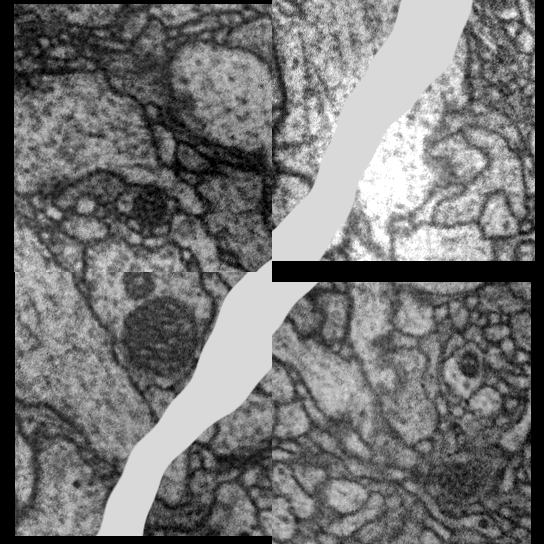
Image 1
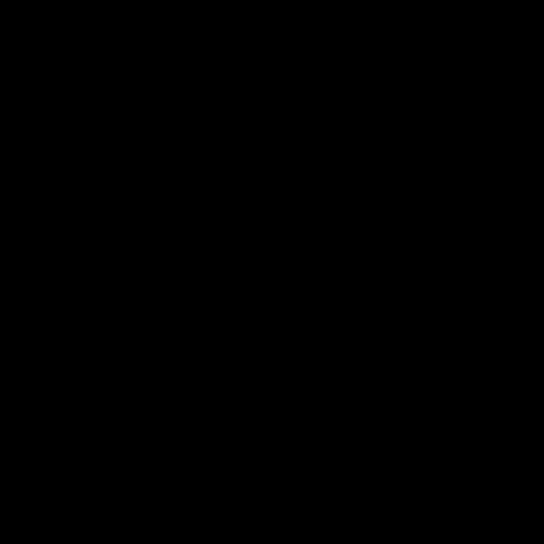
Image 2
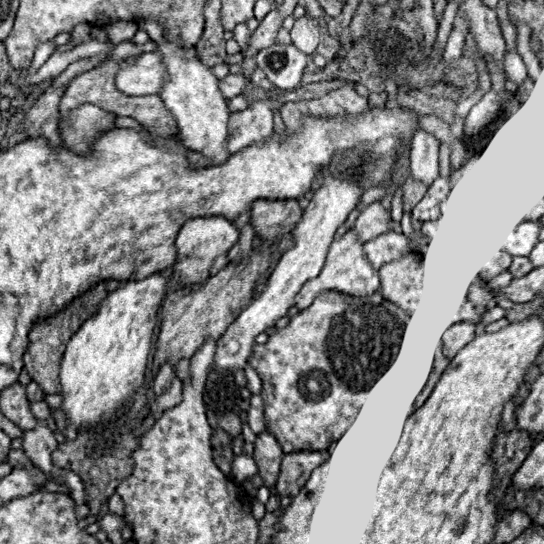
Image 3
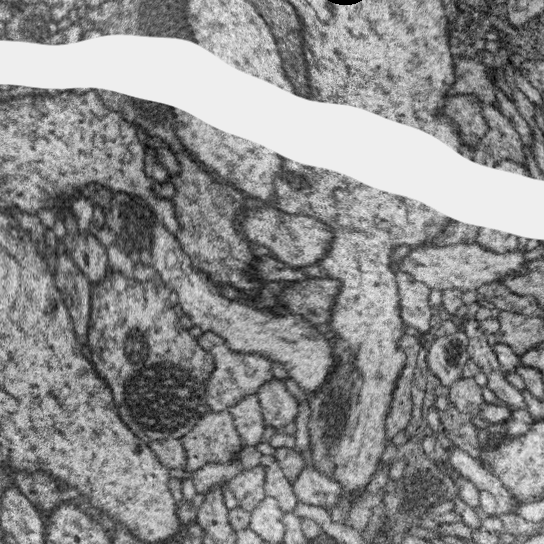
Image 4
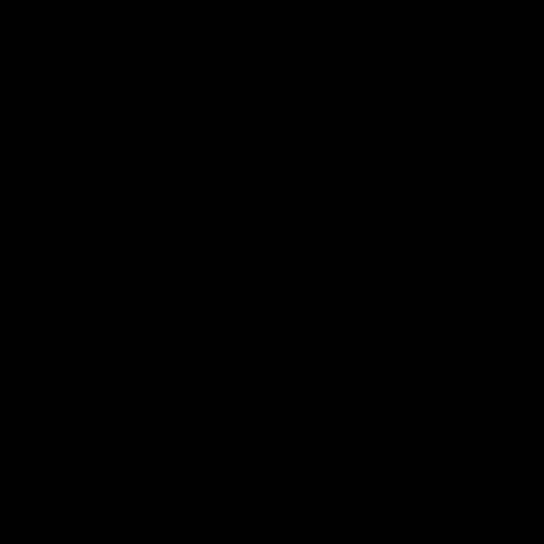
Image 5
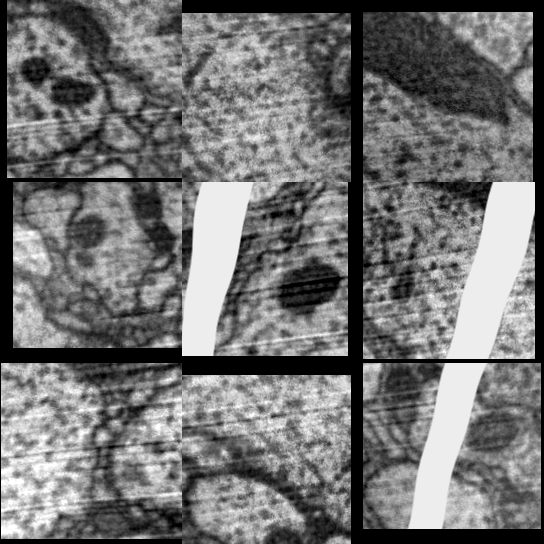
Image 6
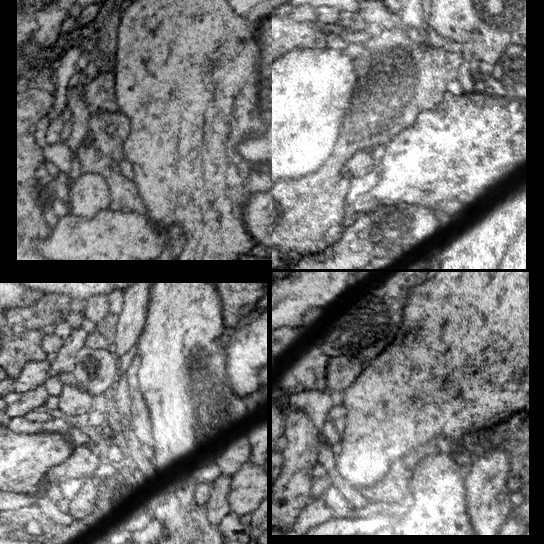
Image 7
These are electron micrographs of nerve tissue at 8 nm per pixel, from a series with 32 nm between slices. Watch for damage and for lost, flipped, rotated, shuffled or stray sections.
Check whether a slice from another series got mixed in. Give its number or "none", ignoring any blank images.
6

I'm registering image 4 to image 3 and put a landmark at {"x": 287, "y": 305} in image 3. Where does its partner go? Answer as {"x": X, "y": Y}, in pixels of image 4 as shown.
{"x": 201, "y": 324}

